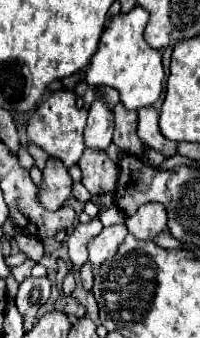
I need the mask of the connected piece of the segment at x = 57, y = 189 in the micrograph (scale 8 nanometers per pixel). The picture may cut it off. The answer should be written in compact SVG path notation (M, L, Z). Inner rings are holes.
M49 157L43 167L43 181L37 187L37 199L41 207L47 211L59 209L71 195L71 185L73 179L69 177L67 167L57 157Z

